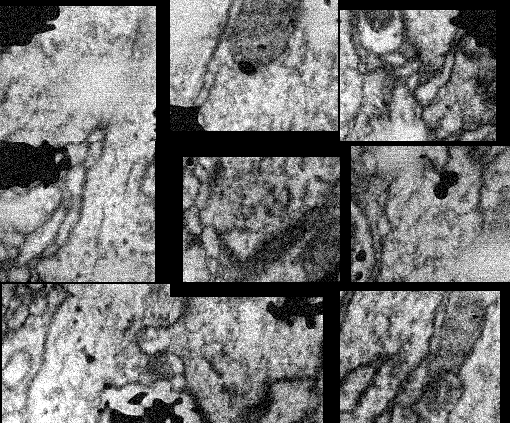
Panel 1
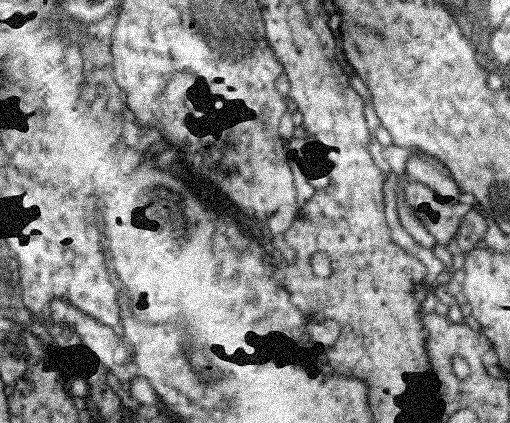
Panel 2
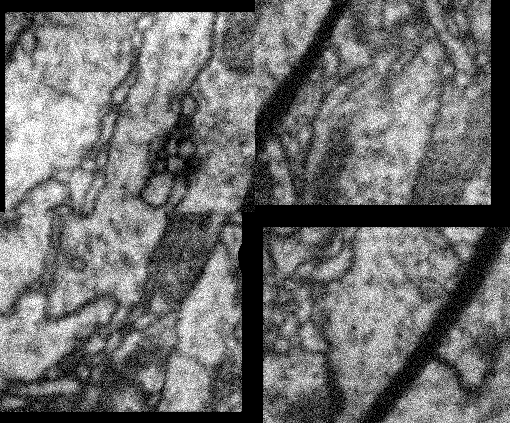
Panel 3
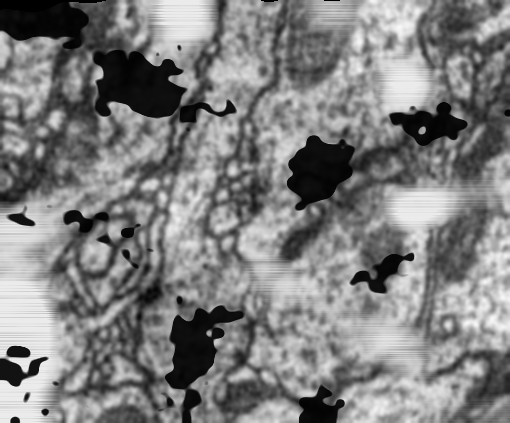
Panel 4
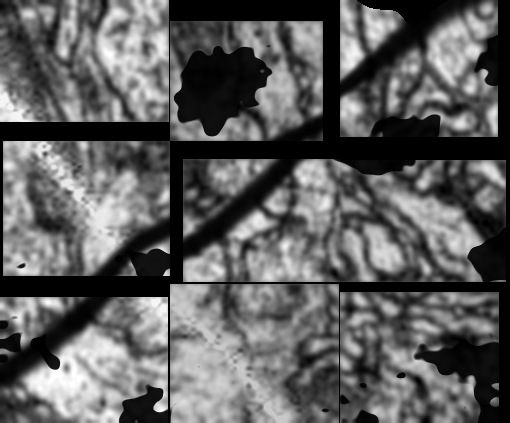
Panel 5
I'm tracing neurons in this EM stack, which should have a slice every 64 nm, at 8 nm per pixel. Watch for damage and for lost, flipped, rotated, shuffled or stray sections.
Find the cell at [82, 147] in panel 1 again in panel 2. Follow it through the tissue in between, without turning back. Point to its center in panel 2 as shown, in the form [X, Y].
[395, 156]

